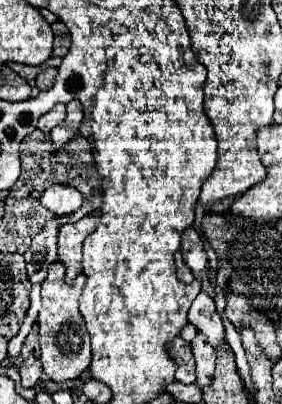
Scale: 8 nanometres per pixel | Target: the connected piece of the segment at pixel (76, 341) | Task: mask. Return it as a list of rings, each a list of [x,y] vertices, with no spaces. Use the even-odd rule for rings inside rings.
[[[55,261],[47,269],[47,277],[41,285],[43,307],[39,311],[39,345],[41,345],[41,363],[47,379],[55,383],[65,383],[71,379],[81,377],[81,373],[91,363],[91,349],[89,349],[89,333],[85,321],[79,311],[79,297],[83,291],[83,283],[75,281],[67,285],[63,281],[63,263]]]

